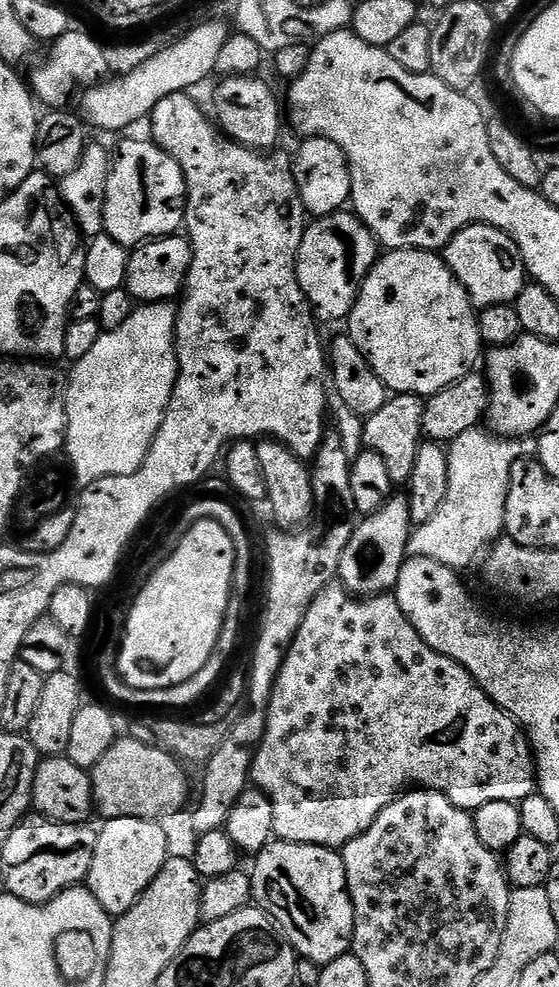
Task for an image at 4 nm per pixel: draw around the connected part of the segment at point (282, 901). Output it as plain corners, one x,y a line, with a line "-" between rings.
273,839
262,851
255,853
256,865
250,868
252,898
272,918
273,924
301,957
315,966
334,962
334,958
349,955
354,934
354,906
348,893
346,866
339,851
317,844
295,844

